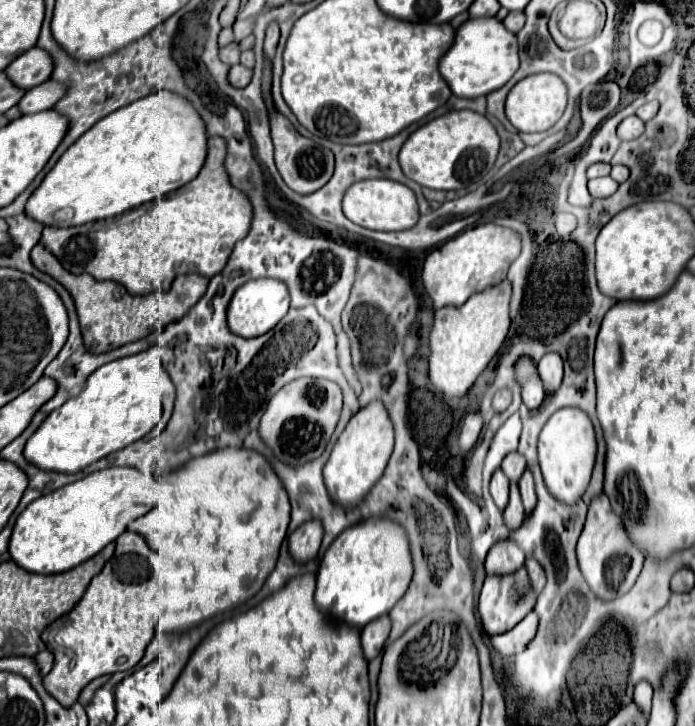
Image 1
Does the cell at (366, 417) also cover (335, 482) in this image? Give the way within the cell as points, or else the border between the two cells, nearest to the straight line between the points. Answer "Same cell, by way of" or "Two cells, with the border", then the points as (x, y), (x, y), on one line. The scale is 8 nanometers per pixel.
Same cell, by way of (351, 451)

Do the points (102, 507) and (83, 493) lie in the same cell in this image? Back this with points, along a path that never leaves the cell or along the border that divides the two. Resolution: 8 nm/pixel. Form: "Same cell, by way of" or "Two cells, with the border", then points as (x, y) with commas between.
Same cell, by way of (100, 511)

